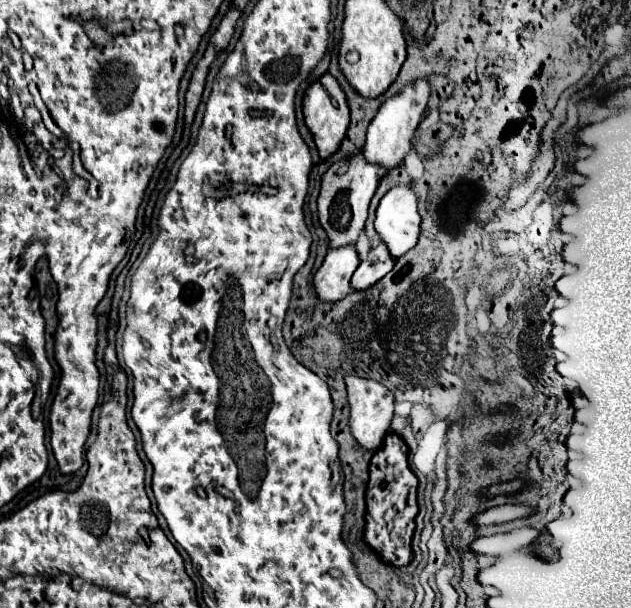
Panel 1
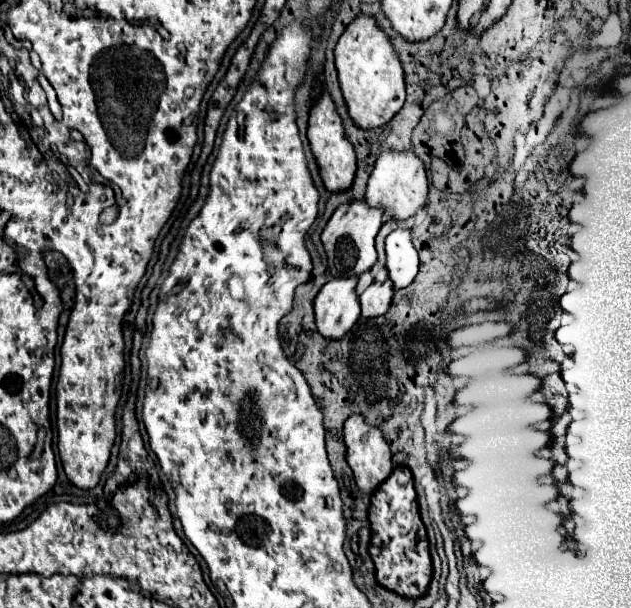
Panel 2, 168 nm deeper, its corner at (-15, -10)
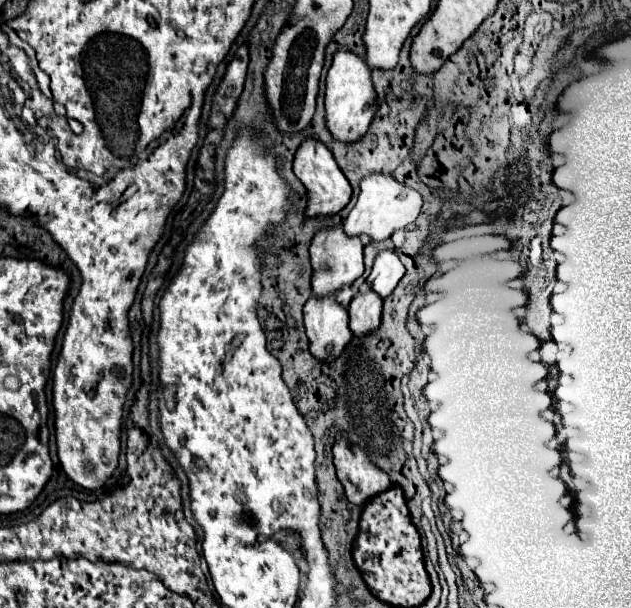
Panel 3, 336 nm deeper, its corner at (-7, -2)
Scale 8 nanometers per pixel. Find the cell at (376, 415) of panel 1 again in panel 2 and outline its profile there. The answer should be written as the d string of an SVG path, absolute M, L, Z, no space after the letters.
M353 413L345 421L345 445L347 445L347 463L351 463L351 469L355 473L355 481L363 493L373 493L377 485L381 485L393 471L391 461L391 449L377 425L371 425L365 421L363 415Z

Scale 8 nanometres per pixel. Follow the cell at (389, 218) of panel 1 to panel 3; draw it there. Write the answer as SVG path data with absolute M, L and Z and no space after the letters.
M381 251L379 257L375 259L371 275L367 277L367 283L381 299L385 299L393 293L393 289L397 287L397 283L403 277L403 273L405 273L405 269L403 269L399 257L395 255L395 251Z

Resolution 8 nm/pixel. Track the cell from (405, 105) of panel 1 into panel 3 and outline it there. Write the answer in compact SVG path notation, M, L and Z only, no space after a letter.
M375 173L371 177L365 177L361 183L359 199L349 213L349 217L343 221L343 231L347 237L363 237L367 235L371 241L385 241L395 231L407 227L413 223L421 211L423 199L415 189L409 189L393 179L393 175Z

